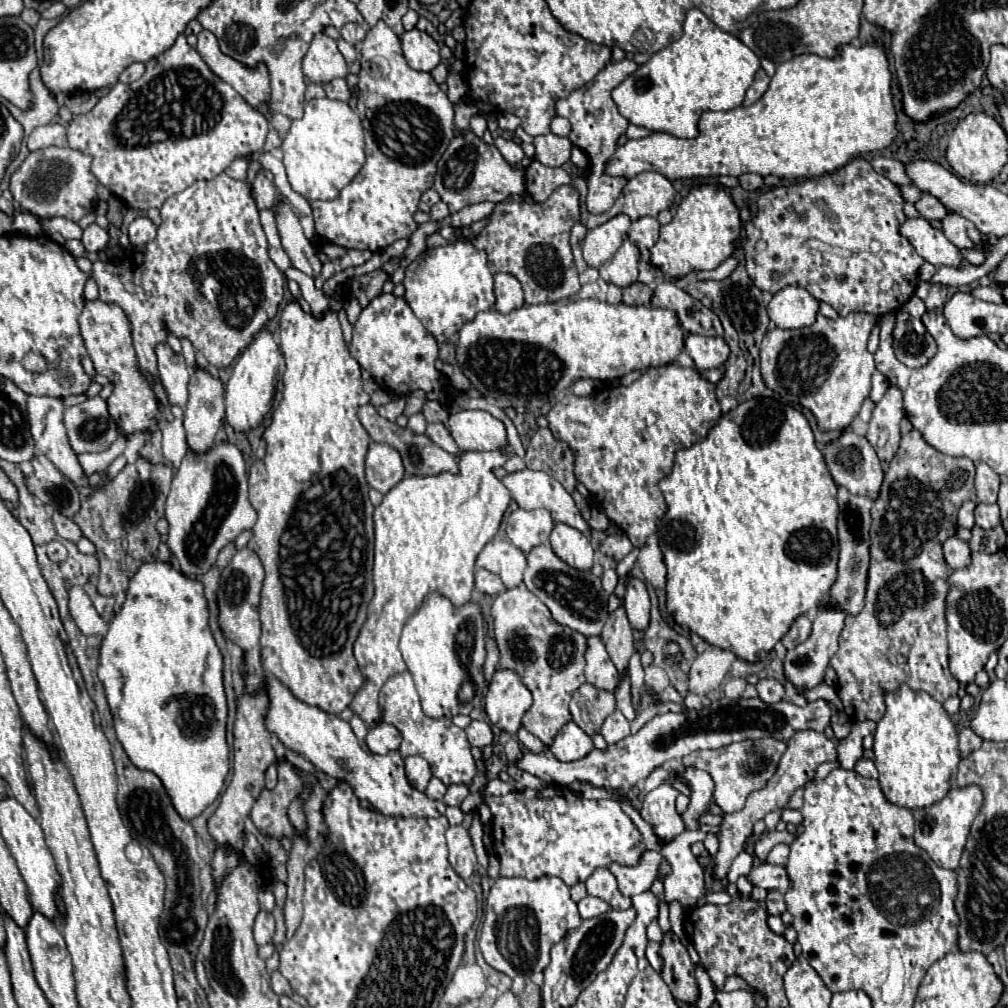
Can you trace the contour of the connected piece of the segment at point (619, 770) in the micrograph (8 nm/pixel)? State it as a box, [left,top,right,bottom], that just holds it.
[507,697,833,791]

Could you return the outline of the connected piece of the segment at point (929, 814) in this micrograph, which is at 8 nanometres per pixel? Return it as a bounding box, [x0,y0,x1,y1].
[915,785,983,869]

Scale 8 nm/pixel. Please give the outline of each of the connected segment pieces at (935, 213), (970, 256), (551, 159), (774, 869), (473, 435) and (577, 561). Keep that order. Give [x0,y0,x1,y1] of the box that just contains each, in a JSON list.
[[915,195,953,221],[961,249,987,265],[533,133,573,167],[749,863,791,893],[445,411,507,451],[551,523,593,571]]

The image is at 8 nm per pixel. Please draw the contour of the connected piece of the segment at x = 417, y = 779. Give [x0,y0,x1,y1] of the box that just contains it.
[405,755,431,791]

